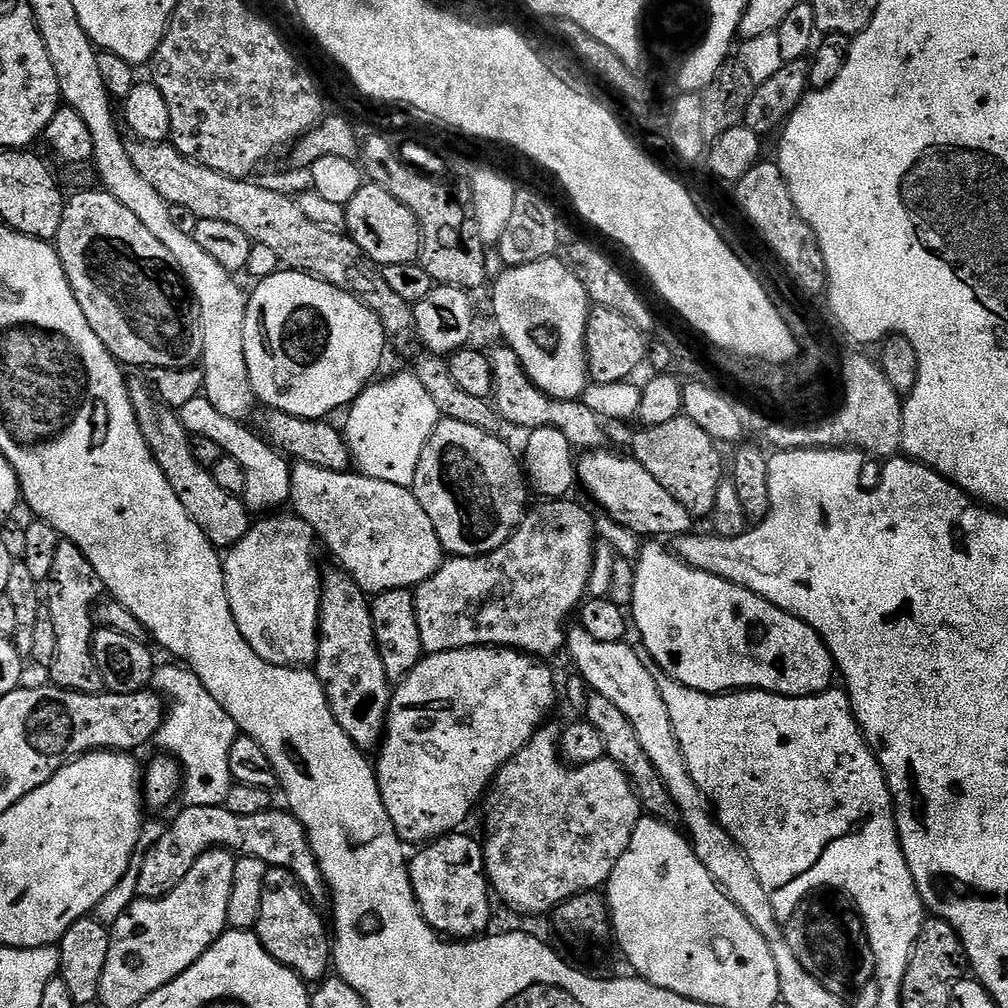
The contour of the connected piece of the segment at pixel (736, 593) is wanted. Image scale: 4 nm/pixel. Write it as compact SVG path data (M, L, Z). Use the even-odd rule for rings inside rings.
M648 542L643 545L640 549L639 556L636 557L634 560L634 566L636 566L636 573L632 576L632 612L630 608L630 620L631 623L634 625L634 632L637 632L638 635L640 635L640 640L642 643L644 643L643 651L647 653L647 655L650 657L652 655L651 663L655 665L657 669L658 667L661 668L662 671L664 671L663 675L667 677L667 679L670 680L677 680L683 686L683 688L689 688L690 690L698 690L699 692L711 692L713 694L723 694L725 692L730 692L733 690L759 690L761 692L773 692L774 694L778 694L779 696L817 696L819 692L827 692L829 689L833 687L832 684L832 672L834 676L834 668L831 663L824 664L824 656L826 660L826 649L824 646L824 641L821 640L820 635L815 632L810 625L808 625L806 622L802 622L800 619L798 619L797 616L791 616L788 612L783 612L778 606L774 606L772 603L767 600L764 596L758 595L756 592L752 592L749 590L748 587L746 587L743 583L737 582L735 584L734 581L728 580L729 578L725 578L724 576L715 576L714 574L706 574L702 570L698 570L697 568L692 568L687 564L685 560L681 560L679 556L676 555L675 551L669 550L668 552L666 549L663 548L663 543L660 542Z

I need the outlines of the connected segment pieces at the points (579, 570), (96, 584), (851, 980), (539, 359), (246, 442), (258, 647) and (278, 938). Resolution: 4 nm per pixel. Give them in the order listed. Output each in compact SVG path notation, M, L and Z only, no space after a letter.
M572 498L545 499L540 505L529 507L524 514L524 520L514 530L514 534L498 550L494 550L485 556L452 556L445 559L440 569L426 582L422 582L415 589L416 617L418 618L418 634L425 653L449 652L459 648L515 648L518 652L527 652L529 656L537 658L549 658L555 652L563 653L568 639L568 627L574 613L584 603L588 596L588 583L590 574L594 570L594 558L598 547L598 535L596 532L597 521L580 504L575 504Z
M61 539L46 581L46 607L50 610L50 618L54 618L54 635L58 637L58 650L50 665L50 680L59 688L82 694L105 691L104 679L92 653L92 636L98 627L94 609L105 592L94 566L90 566L90 558L86 558L72 540Z
M813 894L807 896L794 910L794 914L786 921L784 940L790 942L790 950L806 966L810 975L816 976L830 994L841 998L851 997L866 982L870 982L876 975L876 963L872 948L868 944L868 934L864 930L864 920L856 910L856 905L843 894Z
M560 258L519 264L516 268L505 267L503 271L492 288L492 312L504 335L503 343L512 348L514 354L518 354L526 374L546 395L558 400L581 399L584 387L590 384L588 352L584 349L590 301L582 283Z
M204 395L186 402L178 410L178 415L183 428L191 437L213 439L218 446L224 448L225 455L237 459L242 464L246 475L246 490L242 499L251 513L262 514L277 509L274 507L286 504L291 499L292 469L289 459L279 449L269 444L255 429L252 431L243 421L219 413Z
M268 514L249 527L246 535L231 548L227 549L223 557L224 581L226 582L226 594L230 602L230 610L234 614L234 622L238 622L238 630L242 630L242 638L250 642L253 650L266 662L271 664L282 664L285 666L312 666L316 663L316 651L320 641L320 593L322 591L322 567L316 561L316 544L318 548L318 537L316 531L307 524L301 516L289 514L289 516L274 516L278 514Z
M269 871L262 890L262 914L258 914L254 929L264 949L279 964L297 972L309 986L323 981L329 975L334 960L334 944L330 939L329 925L315 907L319 908L296 883L291 872Z

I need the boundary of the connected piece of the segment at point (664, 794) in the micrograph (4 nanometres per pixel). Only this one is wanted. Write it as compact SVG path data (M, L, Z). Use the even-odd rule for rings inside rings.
M592 692L587 697L583 708L585 714L588 715L585 716L587 723L595 726L602 734L607 759L613 760L632 781L632 787L636 789L636 796L640 799L641 809L647 815L664 821L665 824L675 825L680 820L678 806L674 802L674 798L670 798L670 790L666 790L658 770L654 770L654 762L650 762L646 750L642 750L642 742L638 742L638 734L634 730L634 726L630 726L630 718L626 718L626 714L622 714L622 710L618 710L618 706L614 706L614 702L610 702L610 698L604 698L598 692Z

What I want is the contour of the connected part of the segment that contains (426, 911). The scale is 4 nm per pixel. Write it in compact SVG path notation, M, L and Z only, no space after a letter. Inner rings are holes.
M463 831L449 832L421 847L417 856L411 857L408 873L410 882L414 886L416 901L420 913L435 932L448 938L455 938L463 942L479 938L489 931L488 923L492 920L492 900L488 876L484 873L484 849L481 841L472 836L463 836Z

